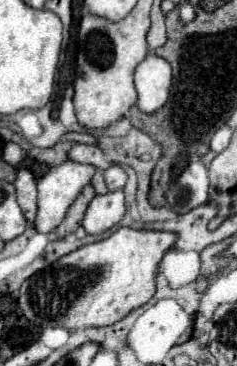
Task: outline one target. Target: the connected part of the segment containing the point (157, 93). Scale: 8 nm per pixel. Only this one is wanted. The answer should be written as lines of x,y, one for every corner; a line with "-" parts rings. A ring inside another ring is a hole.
148,53
146,59
136,67
134,83
140,111
154,113
168,101
172,87
172,67
156,53

